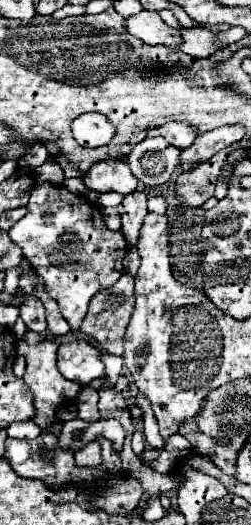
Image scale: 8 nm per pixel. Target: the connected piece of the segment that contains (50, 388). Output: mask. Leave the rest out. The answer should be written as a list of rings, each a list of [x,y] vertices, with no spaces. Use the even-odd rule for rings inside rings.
[[[42,341],[40,345],[30,345],[30,347],[18,347],[18,355],[22,355],[26,359],[26,375],[24,375],[24,383],[30,387],[30,391],[34,391],[34,405],[36,405],[36,417],[34,421],[46,429],[54,423],[56,419],[56,407],[70,403],[76,399],[80,385],[64,379],[60,375],[60,371],[56,369],[56,351],[58,351],[58,343],[56,341]]]

